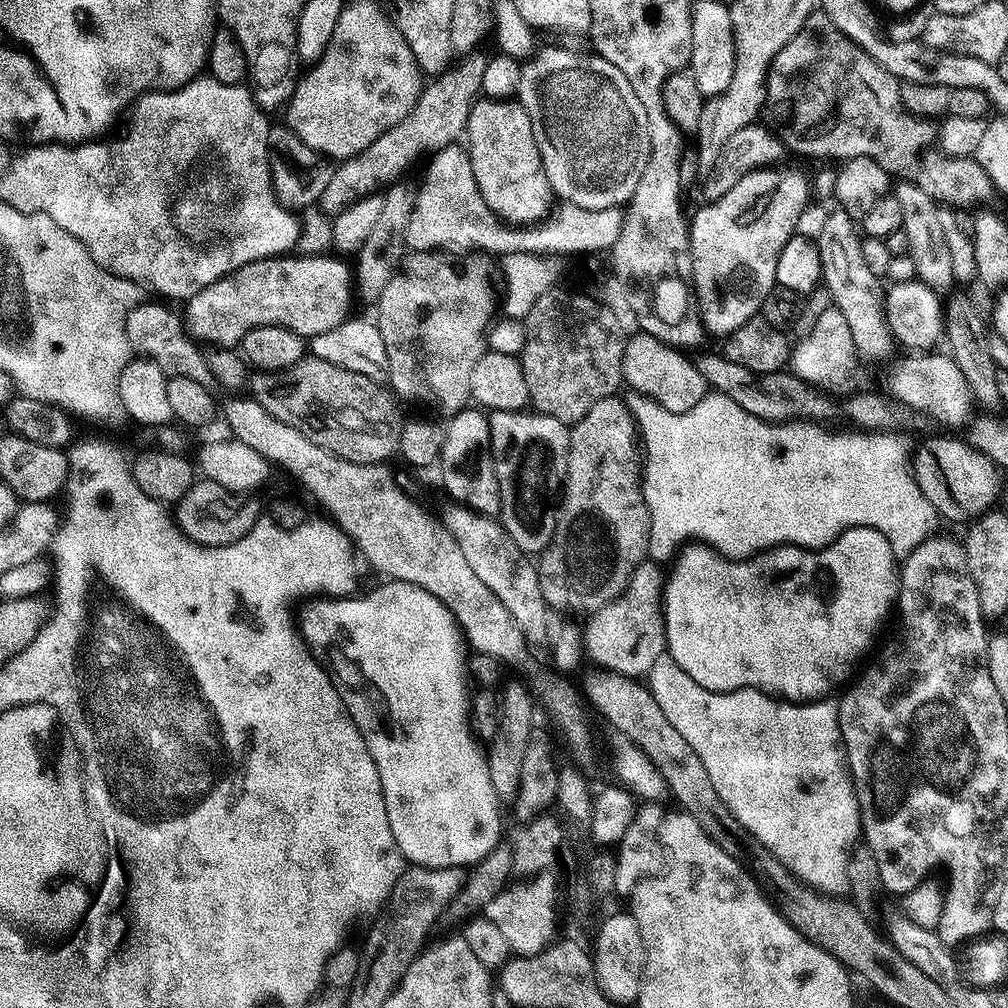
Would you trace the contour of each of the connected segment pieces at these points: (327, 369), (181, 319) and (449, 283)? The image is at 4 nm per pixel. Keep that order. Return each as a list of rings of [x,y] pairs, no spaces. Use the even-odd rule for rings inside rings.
[[[305,358],[285,372],[253,371],[246,388],[266,414],[274,414],[278,422],[294,426],[310,442],[344,460],[380,466],[383,460],[399,453],[402,415],[396,409],[397,401],[387,391],[384,393],[377,381],[330,366],[330,362]]]
[[[141,302],[134,310],[130,310],[130,314],[126,318],[126,338],[129,348],[143,359],[158,362],[164,375],[169,378],[174,376],[190,378],[193,382],[199,382],[208,389],[215,389],[217,382],[214,374],[210,374],[210,366],[206,366],[206,358],[201,345],[192,339],[186,327],[185,317],[181,313],[179,316],[172,309],[175,307],[169,306],[167,303],[156,303],[160,304]]]
[[[435,252],[412,254],[406,260],[403,261],[404,269],[401,272],[399,269],[388,279],[388,285],[380,291],[378,297],[378,327],[382,342],[386,342],[388,359],[387,383],[392,384],[391,391],[401,401],[417,400],[420,404],[429,404],[440,412],[448,412],[447,414],[465,411],[472,400],[470,378],[474,378],[478,358],[489,351],[488,329],[492,327],[497,315],[496,292],[492,289],[492,276],[488,273],[489,261],[480,254],[457,258],[452,254]]]

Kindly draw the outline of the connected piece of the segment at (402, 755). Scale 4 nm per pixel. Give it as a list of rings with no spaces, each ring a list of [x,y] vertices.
[[[405,580],[384,582],[381,588],[374,589],[369,596],[359,596],[343,599],[312,598],[301,603],[300,618],[298,614],[298,635],[313,659],[326,669],[328,677],[332,679],[332,685],[336,687],[342,706],[348,711],[348,717],[354,722],[354,726],[358,726],[366,742],[366,750],[370,750],[370,758],[374,758],[374,766],[378,766],[378,778],[382,782],[382,794],[386,798],[386,818],[390,818],[390,830],[394,830],[394,842],[398,842],[398,850],[405,861],[417,868],[463,869],[465,866],[477,864],[482,858],[486,858],[486,854],[490,854],[492,848],[501,843],[502,805],[496,796],[494,782],[490,782],[488,757],[472,735],[471,725],[468,723],[470,691],[468,692],[469,685],[466,683],[466,651],[464,652],[462,633],[456,626],[456,620],[436,598],[418,586],[407,584]]]

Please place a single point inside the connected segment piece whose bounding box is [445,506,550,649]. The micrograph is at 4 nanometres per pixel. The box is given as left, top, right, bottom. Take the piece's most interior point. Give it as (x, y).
(496, 560)

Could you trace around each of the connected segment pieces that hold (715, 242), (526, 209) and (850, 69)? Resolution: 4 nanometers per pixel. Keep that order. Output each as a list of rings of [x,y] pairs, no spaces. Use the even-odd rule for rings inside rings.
[[[769,166],[746,174],[734,187],[722,194],[722,198],[701,203],[701,208],[690,216],[690,250],[692,251],[692,281],[700,314],[709,333],[717,332],[720,338],[727,338],[738,326],[757,319],[761,315],[766,298],[777,287],[776,271],[778,254],[782,246],[797,235],[804,207],[808,204],[810,180],[796,168]]]
[[[512,98],[477,99],[468,115],[466,147],[475,166],[479,190],[502,220],[518,226],[538,222],[548,215],[554,193],[542,166],[532,119],[523,104]]]
[[[817,10],[811,12],[804,25],[798,30],[798,34],[794,34],[794,38],[790,38],[786,42],[786,46],[782,46],[782,50],[778,50],[778,54],[772,59],[766,85],[766,95],[762,105],[762,116],[768,119],[766,121],[767,127],[771,129],[775,138],[780,141],[785,149],[790,148],[800,156],[825,156],[828,160],[840,160],[839,162],[847,162],[856,156],[865,156],[874,162],[878,162],[878,166],[882,166],[882,170],[886,170],[889,176],[900,180],[913,181],[918,186],[922,186],[922,190],[926,190],[926,194],[930,194],[936,201],[951,206],[953,209],[971,209],[973,207],[971,204],[978,204],[986,199],[988,195],[993,195],[994,189],[990,178],[986,174],[986,170],[982,170],[982,166],[977,160],[974,158],[945,156],[939,147],[934,146],[933,125],[929,121],[905,110],[902,104],[900,86],[901,81],[896,80],[886,70],[882,70],[882,66],[878,66],[878,62],[874,62],[874,58],[870,58],[870,54],[866,54],[853,40],[846,38],[846,34],[842,34],[842,30],[838,30],[838,26],[834,26],[834,22],[830,22],[830,18],[823,10]]]

